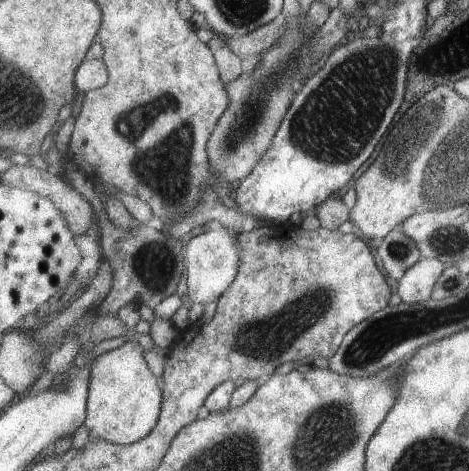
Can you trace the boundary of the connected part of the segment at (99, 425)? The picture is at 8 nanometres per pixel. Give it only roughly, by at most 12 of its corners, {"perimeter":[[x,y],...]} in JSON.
{"perimeter":[[133,337],[95,358],[89,440],[130,445],[164,407]]}

